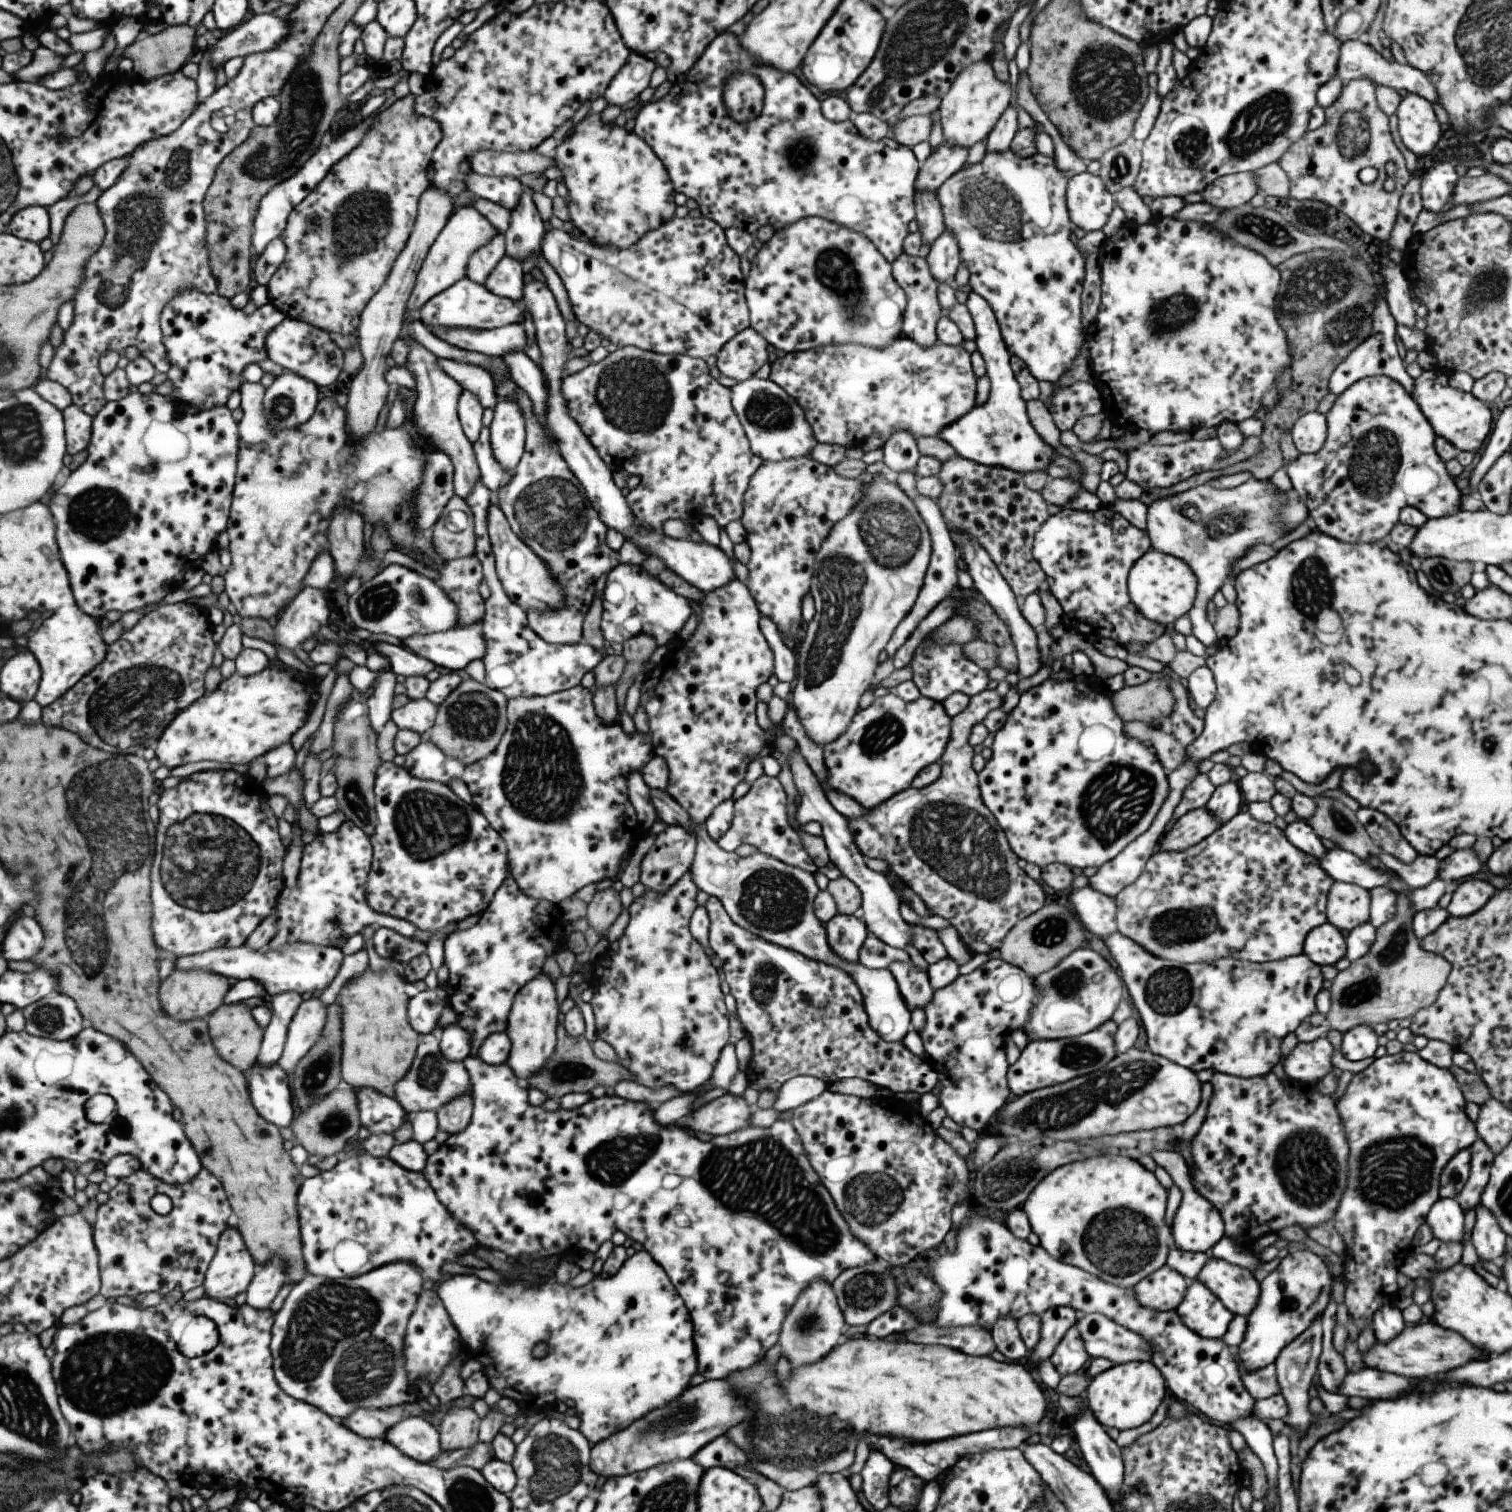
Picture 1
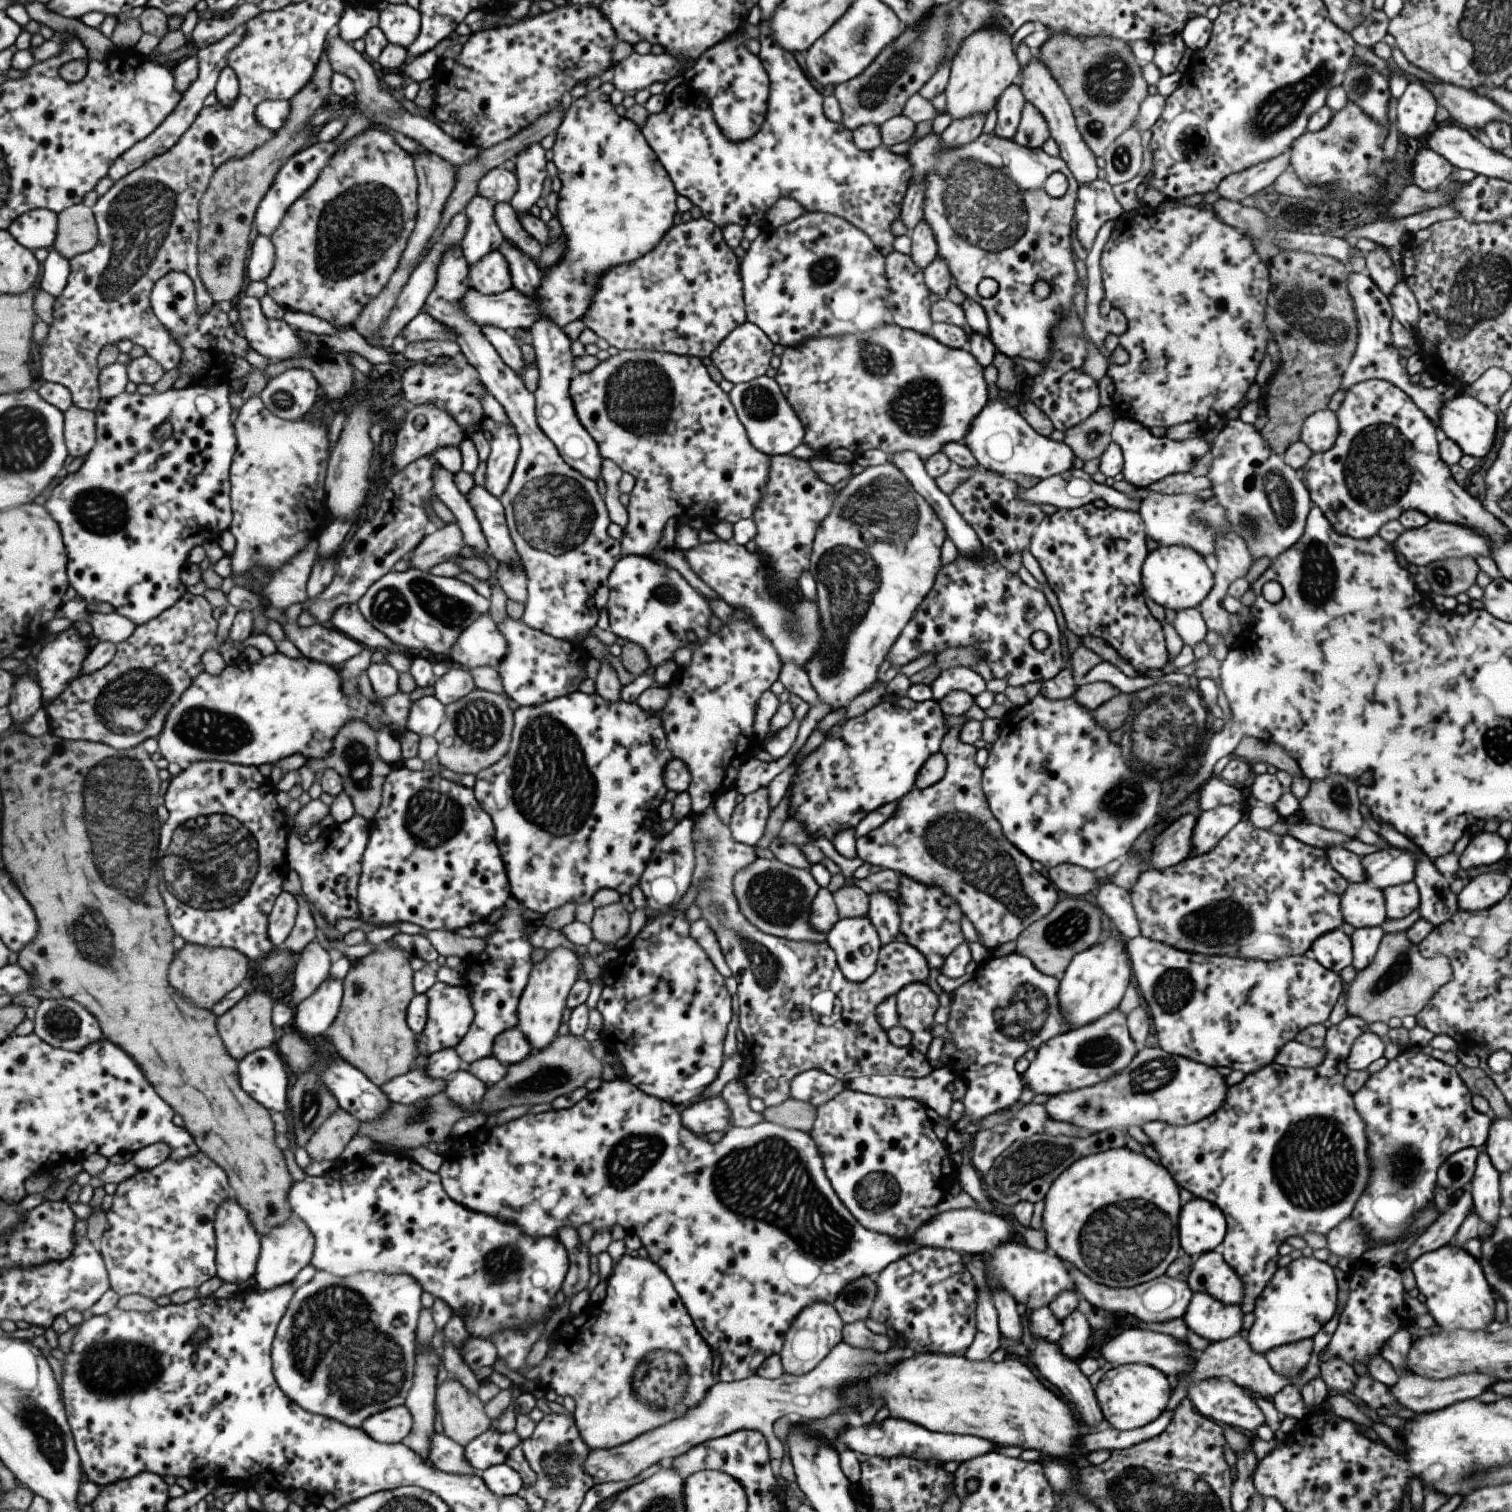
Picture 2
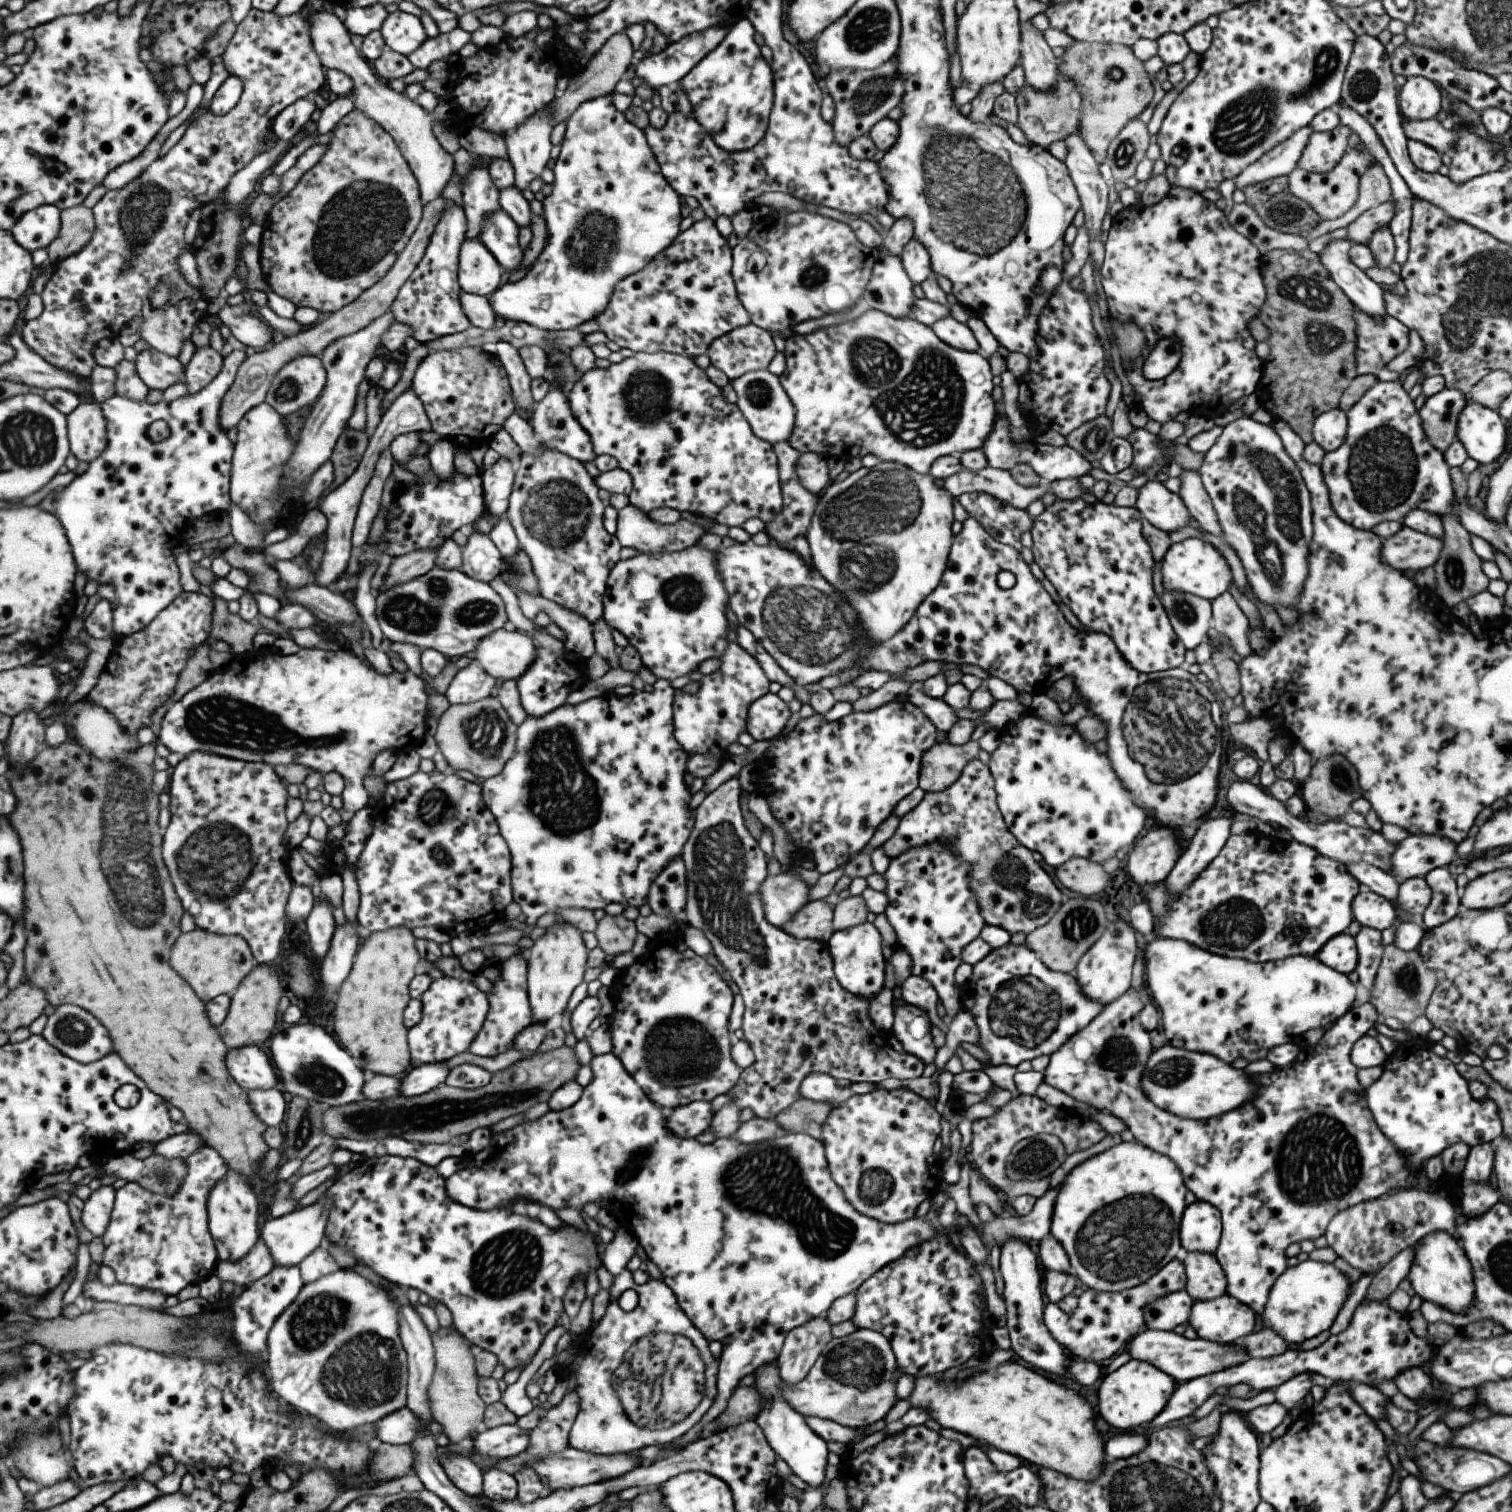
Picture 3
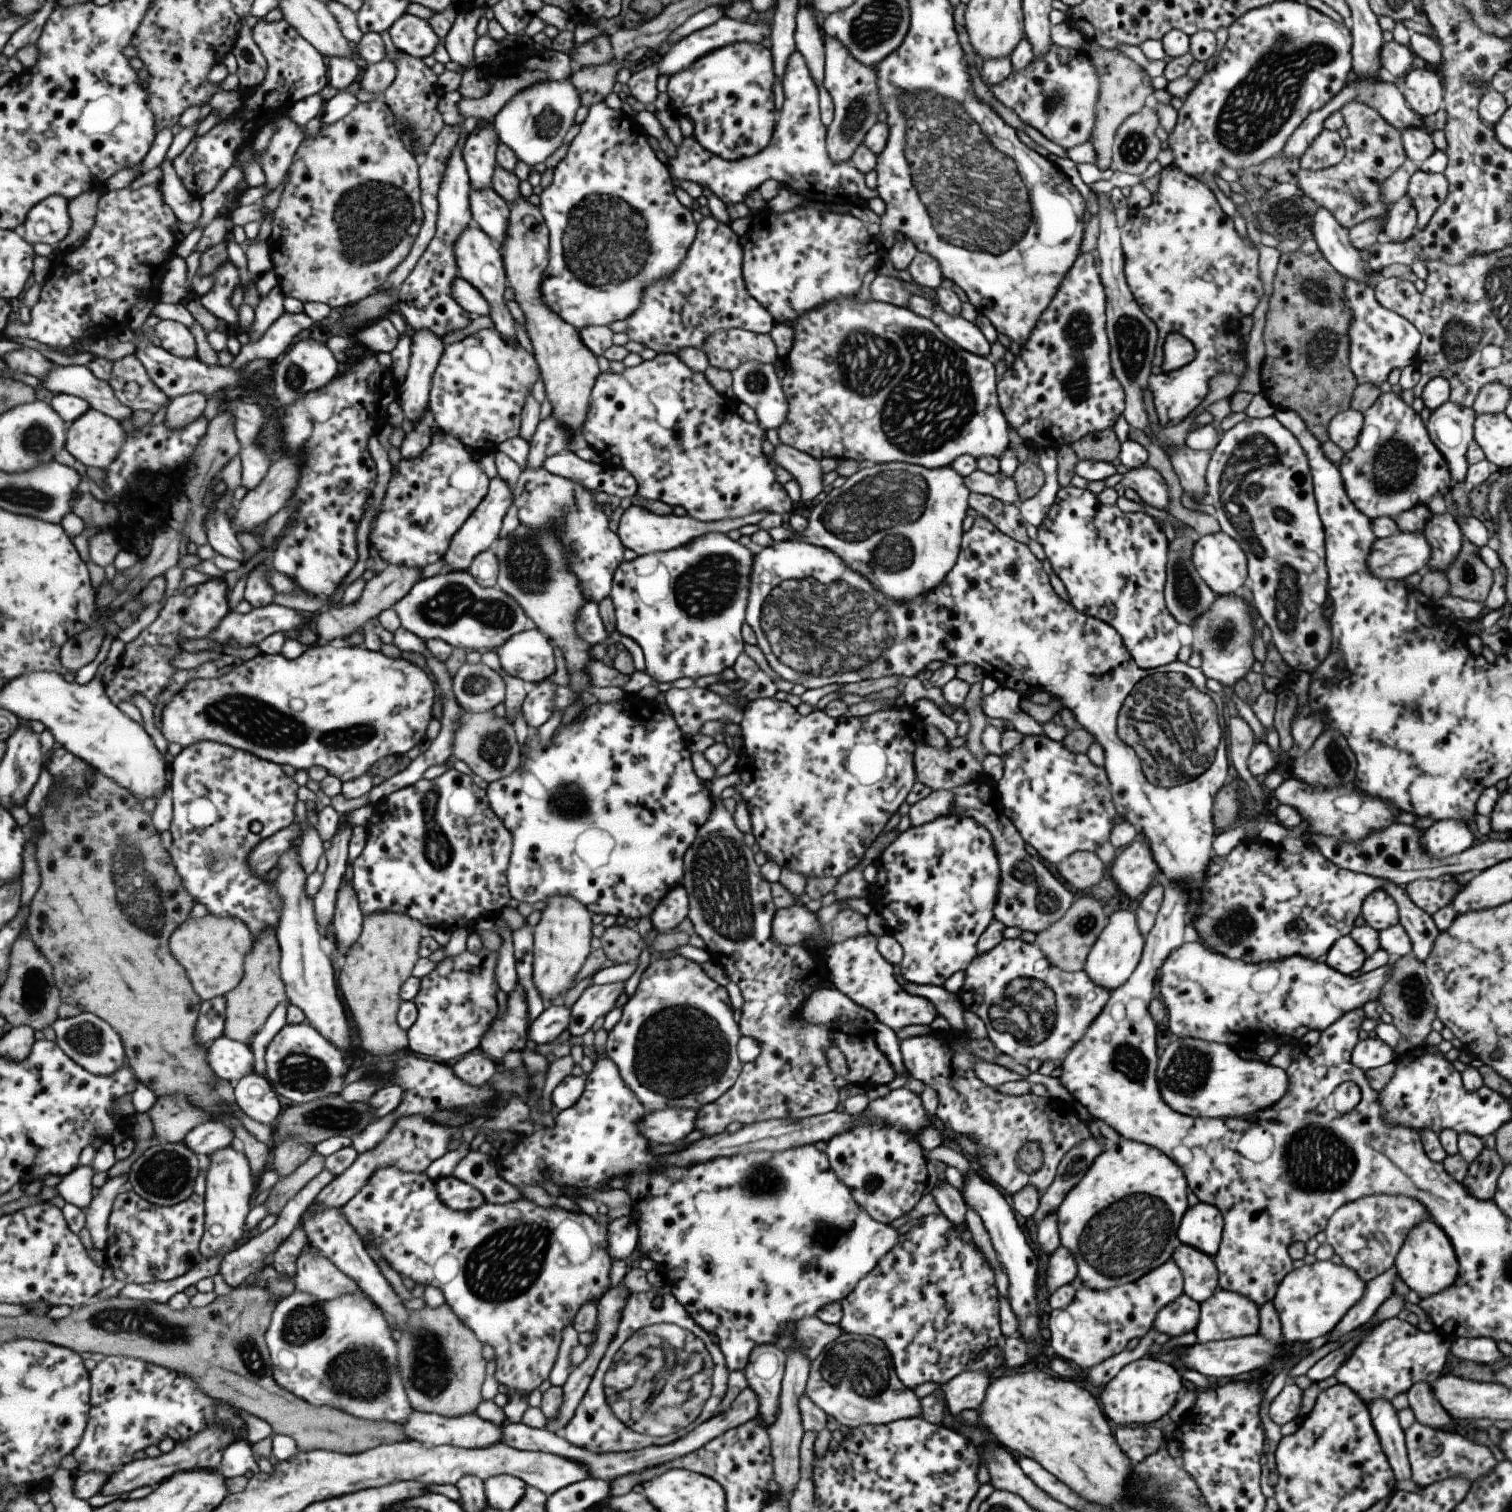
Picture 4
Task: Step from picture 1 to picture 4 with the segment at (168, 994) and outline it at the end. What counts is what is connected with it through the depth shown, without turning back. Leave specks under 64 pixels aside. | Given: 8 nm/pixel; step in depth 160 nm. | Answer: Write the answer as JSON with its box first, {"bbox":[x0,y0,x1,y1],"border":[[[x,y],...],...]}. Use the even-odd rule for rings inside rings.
{"bbox":[170,912,254,1001],"border":[[[208,912],[199,918],[189,917],[172,934],[170,946],[176,959],[185,967],[193,988],[203,1001],[224,997],[240,985],[245,976],[246,956],[254,945],[254,934],[239,917],[220,917]]]}

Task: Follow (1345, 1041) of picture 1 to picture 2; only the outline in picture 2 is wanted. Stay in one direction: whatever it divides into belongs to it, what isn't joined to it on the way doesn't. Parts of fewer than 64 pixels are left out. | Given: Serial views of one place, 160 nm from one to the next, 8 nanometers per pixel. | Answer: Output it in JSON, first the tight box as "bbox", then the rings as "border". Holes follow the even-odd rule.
{"bbox":[1346,1030,1383,1070],"border":[[[1369,1030],[1356,1036],[1346,1058],[1349,1070],[1365,1070],[1373,1060],[1381,1058],[1383,1042]]]}

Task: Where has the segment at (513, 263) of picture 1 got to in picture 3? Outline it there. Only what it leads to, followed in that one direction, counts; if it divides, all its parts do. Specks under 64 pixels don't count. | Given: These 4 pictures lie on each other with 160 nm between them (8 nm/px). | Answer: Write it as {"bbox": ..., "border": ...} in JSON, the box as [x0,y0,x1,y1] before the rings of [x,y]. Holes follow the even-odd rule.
{"bbox":[457,239,501,297],"border":[[[463,239],[457,253],[457,282],[463,292],[489,297],[501,282],[501,266],[478,239]]]}

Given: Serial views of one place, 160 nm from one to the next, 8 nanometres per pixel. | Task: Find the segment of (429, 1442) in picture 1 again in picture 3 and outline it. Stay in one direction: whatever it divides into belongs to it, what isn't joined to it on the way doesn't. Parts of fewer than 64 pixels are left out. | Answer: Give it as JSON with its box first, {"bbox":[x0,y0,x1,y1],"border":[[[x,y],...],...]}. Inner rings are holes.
{"bbox":[442,1455,482,1497],"border":[[[460,1455],[450,1457],[442,1464],[447,1478],[461,1492],[470,1497],[479,1497],[482,1489],[482,1473],[471,1459],[461,1458]]]}

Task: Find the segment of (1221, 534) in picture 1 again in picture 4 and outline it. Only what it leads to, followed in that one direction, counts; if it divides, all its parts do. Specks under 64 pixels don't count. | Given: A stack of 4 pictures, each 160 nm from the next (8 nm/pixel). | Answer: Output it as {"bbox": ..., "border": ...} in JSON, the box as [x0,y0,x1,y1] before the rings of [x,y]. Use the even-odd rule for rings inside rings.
{"bbox":[1120,464,1168,510],"border":[[[1143,464],[1127,469],[1127,472],[1121,475],[1120,484],[1123,488],[1133,489],[1145,504],[1159,510],[1166,510],[1168,505],[1167,485],[1160,472],[1149,465]]]}

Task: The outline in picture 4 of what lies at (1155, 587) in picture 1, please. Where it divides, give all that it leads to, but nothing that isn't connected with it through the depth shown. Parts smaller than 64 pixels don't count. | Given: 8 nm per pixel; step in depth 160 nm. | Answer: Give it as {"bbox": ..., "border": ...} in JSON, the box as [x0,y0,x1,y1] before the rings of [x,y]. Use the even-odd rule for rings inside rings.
{"bbox":[1191,530,1247,595],"border":[[[1219,530],[1210,535],[1202,535],[1194,542],[1191,558],[1196,571],[1200,574],[1203,582],[1217,595],[1230,595],[1247,584],[1246,556],[1244,550]]]}

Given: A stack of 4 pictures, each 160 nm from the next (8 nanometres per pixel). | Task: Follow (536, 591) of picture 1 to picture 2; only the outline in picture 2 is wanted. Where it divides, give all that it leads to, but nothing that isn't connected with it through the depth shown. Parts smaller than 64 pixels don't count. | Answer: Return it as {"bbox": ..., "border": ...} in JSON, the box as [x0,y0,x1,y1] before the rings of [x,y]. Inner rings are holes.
{"bbox":[463,484,522,569],"border":[[[475,484],[463,496],[478,520],[481,534],[486,538],[490,555],[498,563],[506,565],[511,563],[512,567],[522,569],[508,533],[503,507],[499,499],[490,495],[485,487]]]}

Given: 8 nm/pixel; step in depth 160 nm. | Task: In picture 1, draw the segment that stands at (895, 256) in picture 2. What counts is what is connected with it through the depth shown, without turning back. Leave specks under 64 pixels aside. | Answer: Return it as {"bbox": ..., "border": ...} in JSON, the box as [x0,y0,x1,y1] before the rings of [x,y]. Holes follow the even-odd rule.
{"bbox":[890,252,941,347],"border":[[[902,252],[890,263],[890,267],[893,280],[903,289],[906,300],[902,312],[901,334],[922,347],[937,343],[935,323],[941,316],[940,306],[936,299],[937,284],[929,274],[926,260],[923,257],[912,257]]]}

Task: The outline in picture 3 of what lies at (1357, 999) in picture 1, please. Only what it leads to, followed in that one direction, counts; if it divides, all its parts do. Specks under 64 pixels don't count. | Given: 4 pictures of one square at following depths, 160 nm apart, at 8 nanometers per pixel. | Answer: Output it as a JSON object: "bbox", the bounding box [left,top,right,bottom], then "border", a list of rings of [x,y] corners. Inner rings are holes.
{"bbox":[1368,943,1443,1029],"border":[[[1390,943],[1383,947],[1368,1002],[1376,1010],[1376,1014],[1393,1016],[1406,1029],[1417,1016],[1424,1014],[1429,997],[1439,982],[1443,982],[1442,974],[1428,969],[1416,950],[1402,951]]]}

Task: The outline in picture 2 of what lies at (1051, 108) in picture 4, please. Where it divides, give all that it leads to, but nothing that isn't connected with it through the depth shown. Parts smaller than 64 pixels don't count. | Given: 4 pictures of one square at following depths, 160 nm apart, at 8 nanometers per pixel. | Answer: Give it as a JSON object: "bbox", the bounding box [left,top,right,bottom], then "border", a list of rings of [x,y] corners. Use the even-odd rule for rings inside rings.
{"bbox":[1012,101,1050,149],"border":[[[1025,101],[1012,139],[1019,144],[1019,146],[1036,149],[1049,137],[1050,132],[1048,131],[1045,119],[1030,102]]]}

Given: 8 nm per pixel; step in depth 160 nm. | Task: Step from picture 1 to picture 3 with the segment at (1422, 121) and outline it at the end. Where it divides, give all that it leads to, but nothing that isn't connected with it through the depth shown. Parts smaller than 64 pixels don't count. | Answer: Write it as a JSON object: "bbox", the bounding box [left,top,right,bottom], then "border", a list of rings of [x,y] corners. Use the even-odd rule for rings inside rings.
{"bbox":[1397,75,1444,121],"border":[[[1419,75],[1406,77],[1397,93],[1401,116],[1418,121],[1435,118],[1439,109],[1444,108],[1442,92],[1438,87],[1436,83]]]}

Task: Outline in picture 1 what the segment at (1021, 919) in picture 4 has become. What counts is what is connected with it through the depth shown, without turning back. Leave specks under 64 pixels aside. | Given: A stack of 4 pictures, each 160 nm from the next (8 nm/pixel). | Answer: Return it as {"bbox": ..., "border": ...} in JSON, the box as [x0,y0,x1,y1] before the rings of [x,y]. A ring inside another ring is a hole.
{"bbox":[848,689,1045,955],"border":[[[985,689],[969,697],[967,706],[959,714],[950,717],[949,738],[939,758],[941,771],[937,780],[920,789],[910,786],[869,809],[868,813],[858,819],[848,819],[859,852],[863,856],[886,862],[889,872],[913,890],[925,903],[927,910],[950,922],[971,955],[998,950],[1009,930],[1021,919],[1039,910],[1045,902],[1041,883],[1031,879],[1019,868],[1018,856],[1009,848],[1004,832],[1001,832],[994,816],[984,805],[977,786],[976,772],[971,767],[971,757],[974,755],[968,743],[971,727],[981,722],[990,710],[1000,708],[1001,701],[993,689]]]}

